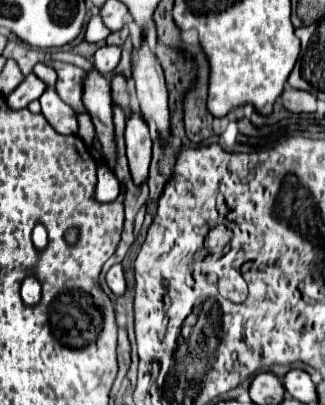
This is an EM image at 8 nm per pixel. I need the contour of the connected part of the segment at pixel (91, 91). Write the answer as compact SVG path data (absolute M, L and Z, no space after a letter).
M91 71L85 79L85 91L83 91L83 103L87 107L87 113L93 119L97 137L103 145L103 151L107 155L109 165L115 161L115 139L113 139L113 113L111 113L111 85L109 81L99 75L99 71Z

